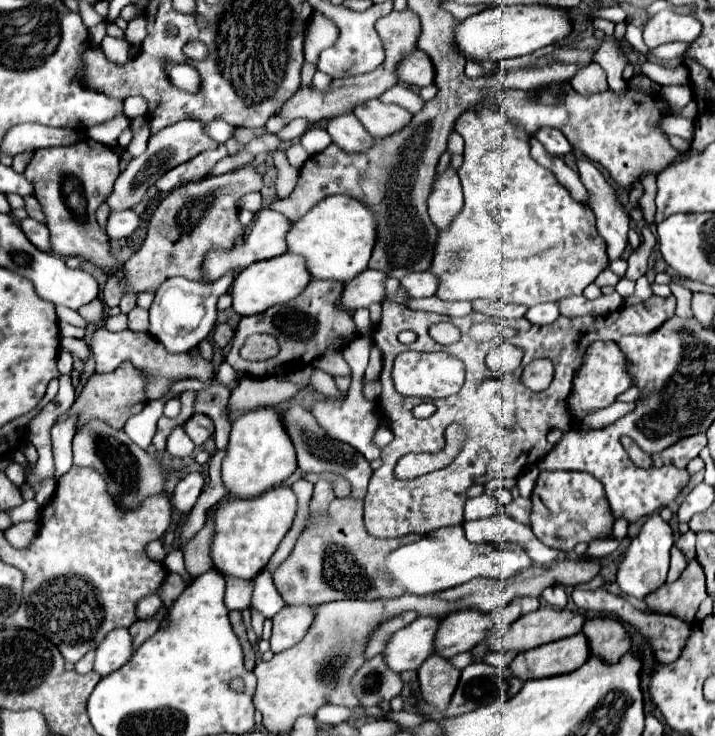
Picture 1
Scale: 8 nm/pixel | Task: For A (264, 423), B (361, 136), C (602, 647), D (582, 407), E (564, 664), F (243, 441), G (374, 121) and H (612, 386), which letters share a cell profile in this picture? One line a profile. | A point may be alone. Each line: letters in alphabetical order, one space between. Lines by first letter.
A F
B
C
D H
E
G

